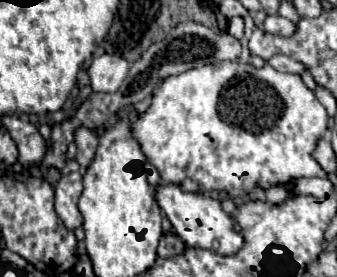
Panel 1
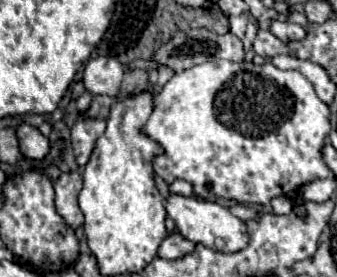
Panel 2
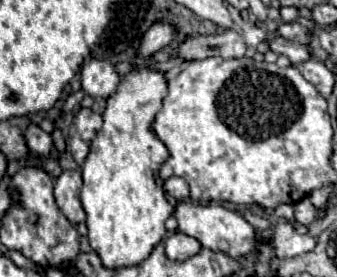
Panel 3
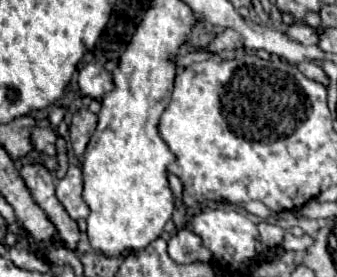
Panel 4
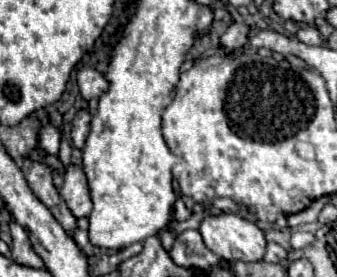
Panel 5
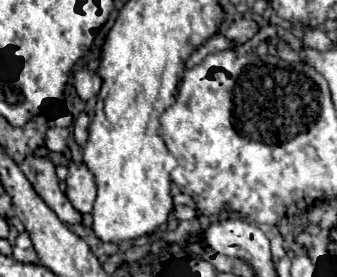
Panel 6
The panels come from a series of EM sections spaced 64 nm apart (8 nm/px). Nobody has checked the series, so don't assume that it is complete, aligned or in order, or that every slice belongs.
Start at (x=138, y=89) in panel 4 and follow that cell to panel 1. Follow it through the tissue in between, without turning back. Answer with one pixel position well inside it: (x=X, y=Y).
(x=122, y=224)

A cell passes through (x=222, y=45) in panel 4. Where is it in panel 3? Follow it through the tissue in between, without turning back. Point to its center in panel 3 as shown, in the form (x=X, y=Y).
(x=229, y=44)

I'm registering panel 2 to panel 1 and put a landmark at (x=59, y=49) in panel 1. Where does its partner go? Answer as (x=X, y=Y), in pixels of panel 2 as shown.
(x=57, y=50)

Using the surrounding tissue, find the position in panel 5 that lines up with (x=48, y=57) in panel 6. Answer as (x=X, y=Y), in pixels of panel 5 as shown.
(x=47, y=56)

